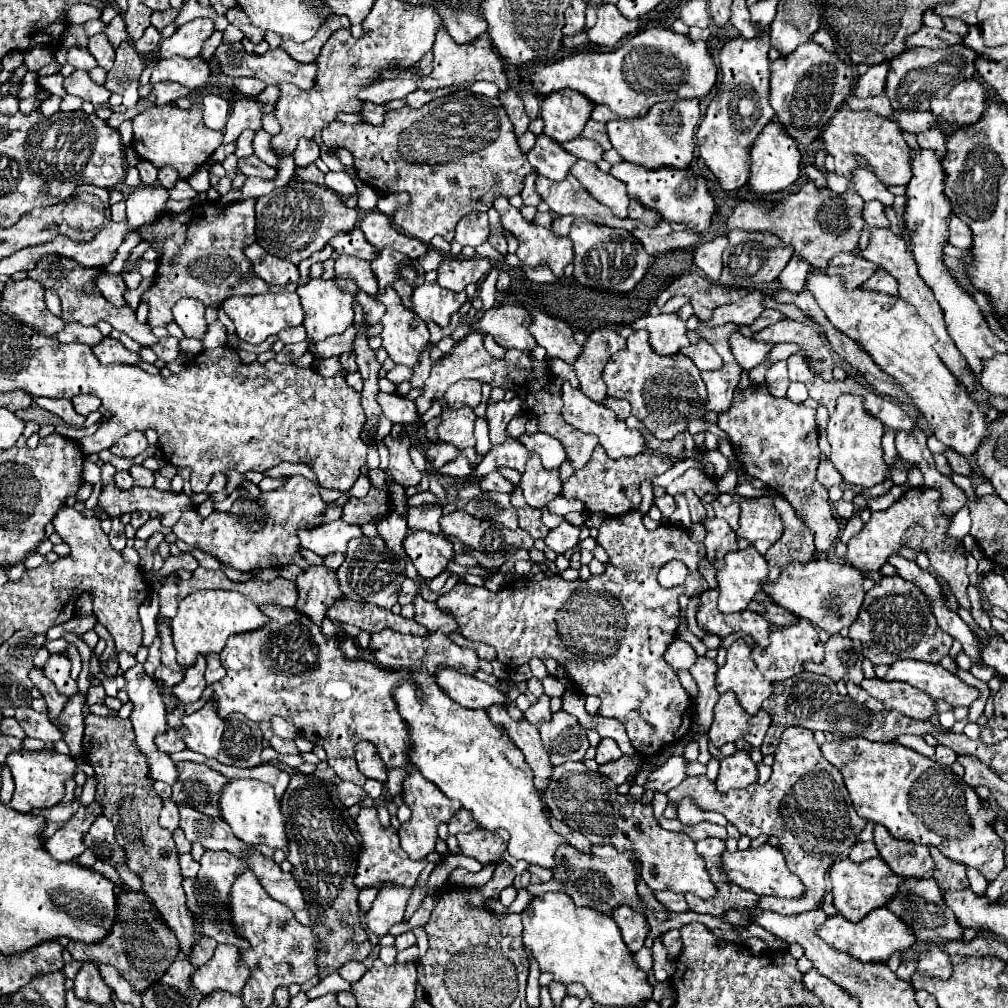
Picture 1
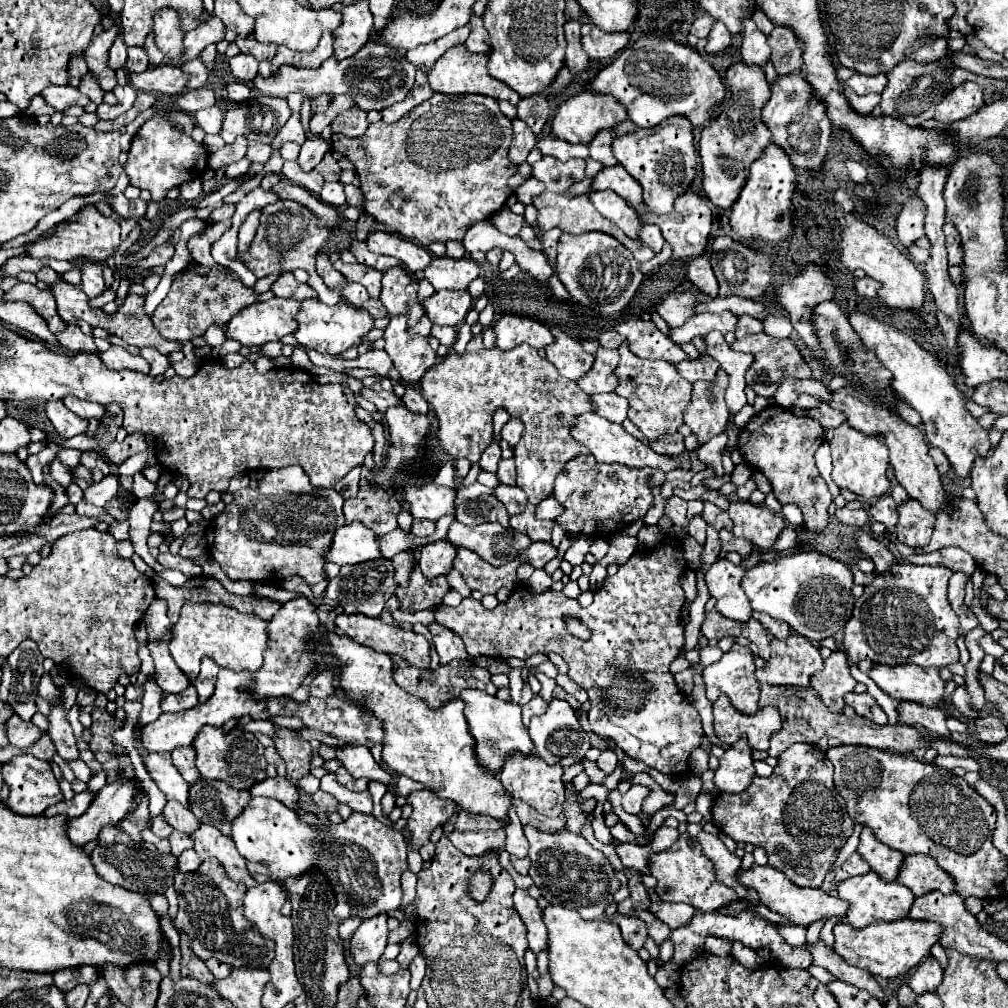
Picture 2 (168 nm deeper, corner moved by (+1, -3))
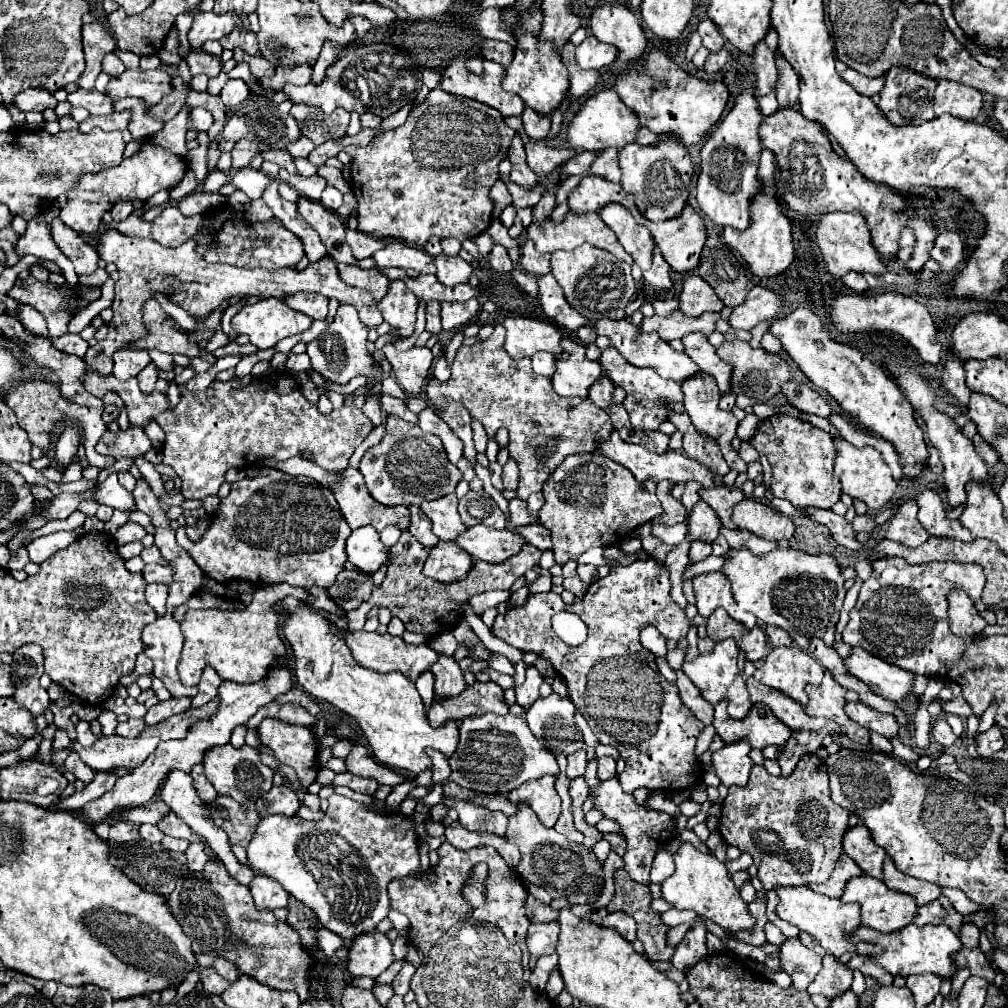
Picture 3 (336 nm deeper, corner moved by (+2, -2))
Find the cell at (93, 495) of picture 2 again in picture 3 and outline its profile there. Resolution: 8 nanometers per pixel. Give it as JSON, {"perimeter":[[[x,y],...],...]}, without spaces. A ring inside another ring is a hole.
{"perimeter":[[[97,487],[87,489],[83,493],[61,493],[49,503],[49,507],[41,509],[41,515],[47,517],[47,519],[65,519],[79,507],[81,501],[93,501],[95,499],[95,489]]]}

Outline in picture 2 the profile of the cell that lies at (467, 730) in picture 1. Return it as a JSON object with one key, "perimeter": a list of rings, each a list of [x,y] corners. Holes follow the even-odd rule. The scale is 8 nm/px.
{"perimeter":[[[326,632],[324,644],[328,646],[326,654],[334,658],[338,688],[348,700],[360,704],[378,720],[382,720],[382,760],[392,772],[404,774],[428,786],[440,798],[448,798],[464,810],[488,814],[492,818],[506,818],[508,822],[506,814],[512,798],[506,790],[502,790],[500,780],[494,774],[488,774],[488,770],[476,762],[462,700],[448,702],[448,706],[440,710],[428,710],[420,698],[404,694],[404,690],[394,682],[392,674],[396,664],[388,654],[376,654],[374,650],[368,650],[366,646],[360,646],[354,640],[334,632]]]}

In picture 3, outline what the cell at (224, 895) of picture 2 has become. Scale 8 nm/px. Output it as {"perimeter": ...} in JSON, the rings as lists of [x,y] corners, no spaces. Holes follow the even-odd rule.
{"perimeter":[[[207,861],[201,873],[189,871],[181,877],[179,885],[167,897],[167,907],[179,921],[183,933],[191,937],[195,955],[207,953],[229,959],[241,973],[251,975],[269,987],[295,991],[301,1001],[309,995],[323,997],[323,987],[315,993],[309,991],[309,967],[313,959],[301,947],[299,935],[273,913],[259,913],[251,901],[249,889],[233,881],[223,863]]]}

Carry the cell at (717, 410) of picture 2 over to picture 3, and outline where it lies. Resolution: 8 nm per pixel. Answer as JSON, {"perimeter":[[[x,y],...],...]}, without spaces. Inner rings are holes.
{"perimeter":[[[685,411],[669,413],[669,421],[673,421],[677,425],[677,429],[683,433],[683,449],[685,449],[687,457],[699,461],[713,473],[719,473],[719,475],[729,473],[729,467],[721,455],[719,445],[715,445],[715,441],[711,441],[711,437],[703,437],[703,433],[699,433],[695,429],[695,425],[691,425],[691,419],[687,417]]]}

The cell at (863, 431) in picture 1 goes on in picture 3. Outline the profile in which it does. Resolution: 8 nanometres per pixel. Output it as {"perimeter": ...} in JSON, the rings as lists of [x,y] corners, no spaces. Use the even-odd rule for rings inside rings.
{"perimeter":[[[835,437],[835,451],[837,451],[837,457],[835,457],[835,477],[839,477],[841,481],[841,487],[843,487],[843,493],[855,497],[855,499],[861,499],[865,501],[865,505],[873,511],[881,509],[883,505],[887,505],[895,493],[895,479],[891,477],[891,469],[889,465],[883,461],[881,453],[875,451],[873,447],[855,447],[851,445],[849,441],[841,439],[841,437]]]}

